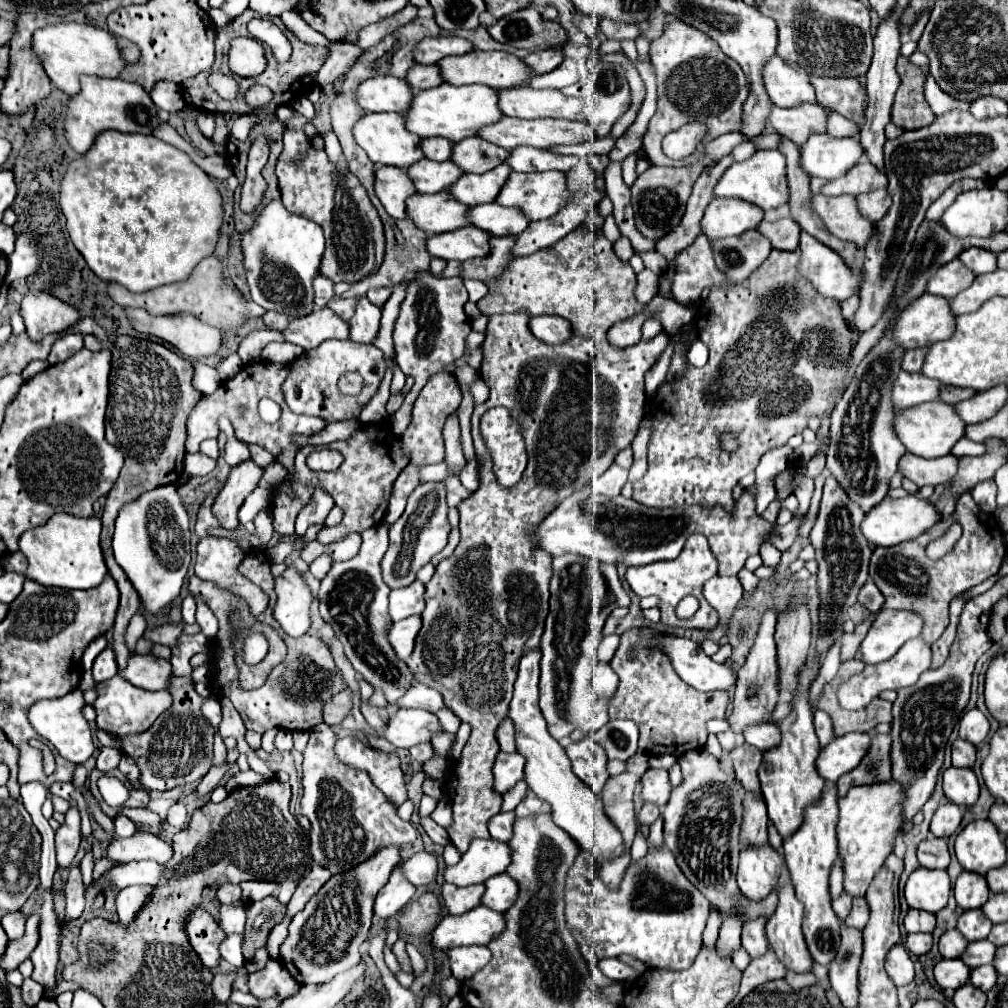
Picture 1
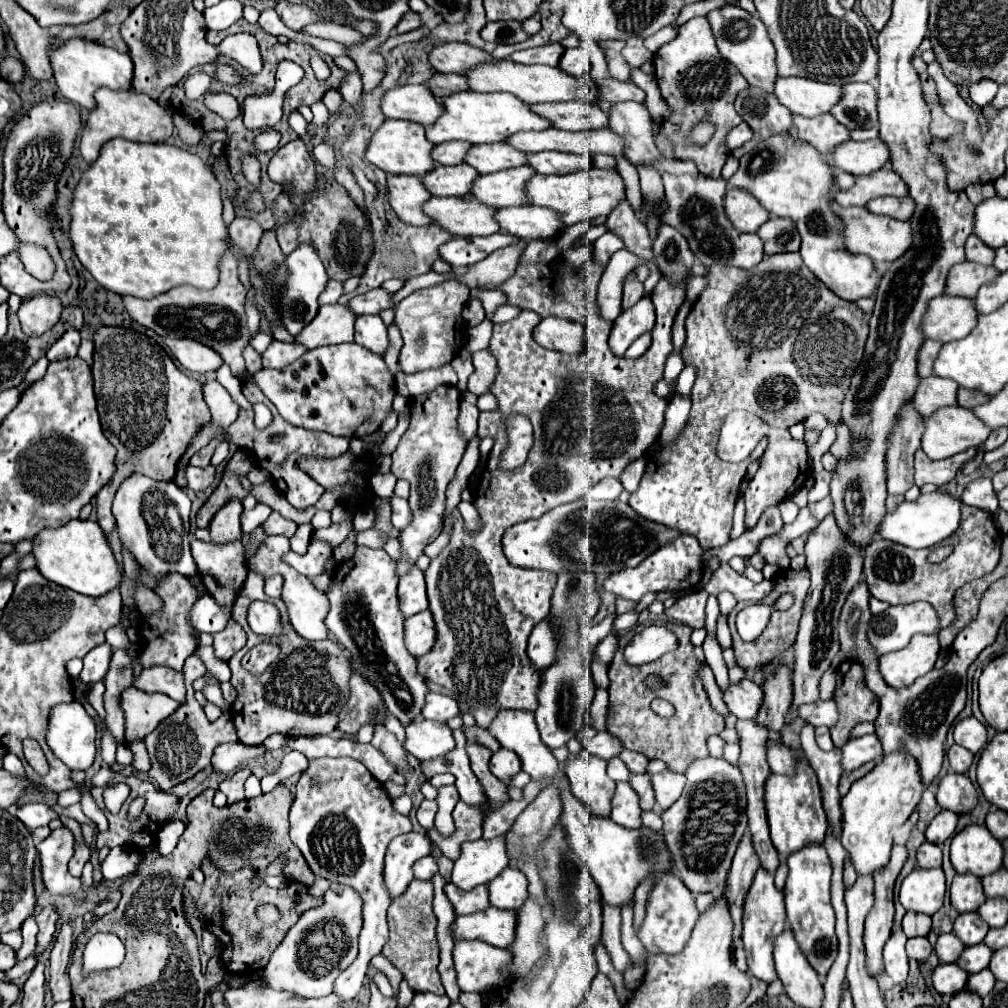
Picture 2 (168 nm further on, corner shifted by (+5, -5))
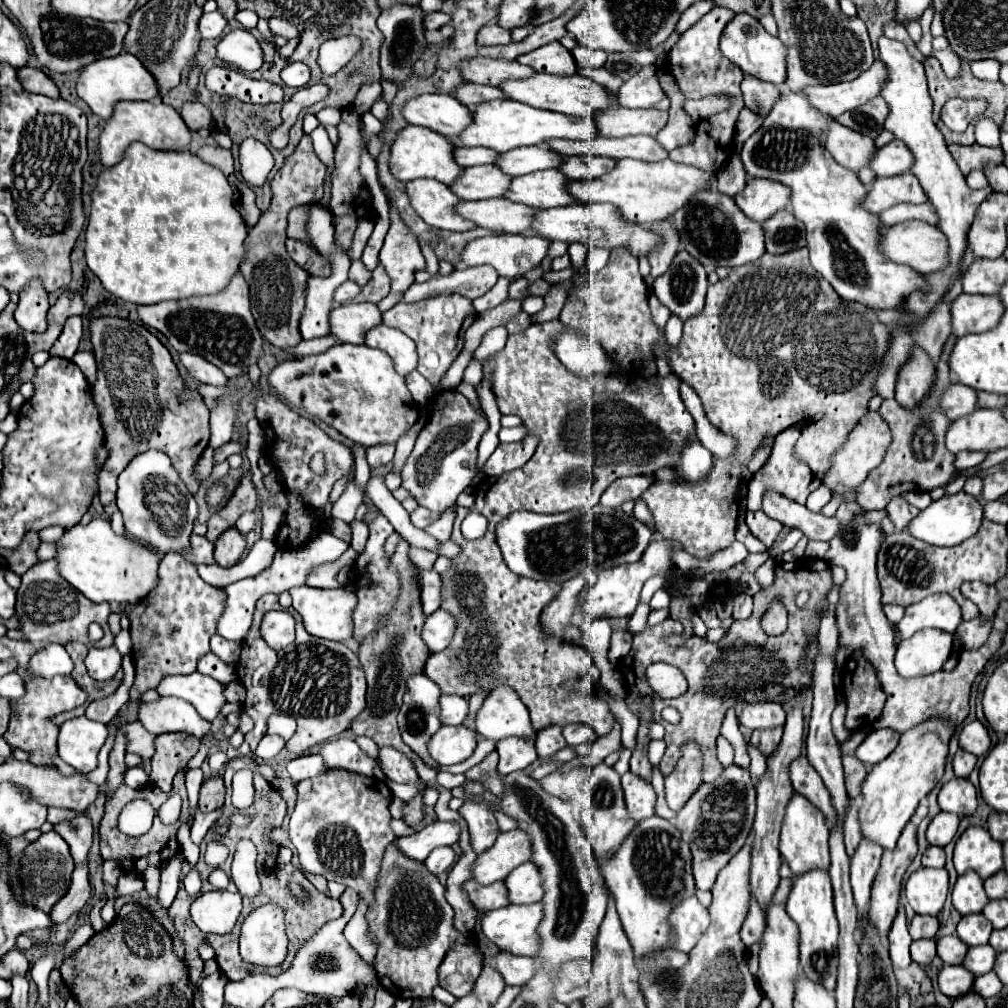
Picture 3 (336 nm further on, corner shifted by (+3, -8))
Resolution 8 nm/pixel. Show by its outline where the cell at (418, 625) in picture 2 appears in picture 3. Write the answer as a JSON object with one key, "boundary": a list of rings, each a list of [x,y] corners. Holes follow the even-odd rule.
{"boundary":[[[437,609],[425,621],[423,641],[427,643],[427,647],[429,647],[431,653],[443,651],[445,647],[449,647],[453,635],[455,635],[455,629],[457,629],[457,619],[449,611]]]}

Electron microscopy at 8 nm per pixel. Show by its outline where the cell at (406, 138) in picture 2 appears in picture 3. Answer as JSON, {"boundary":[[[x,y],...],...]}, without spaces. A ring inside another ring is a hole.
{"boundary":[[[407,125],[397,135],[397,139],[395,139],[393,147],[391,147],[391,171],[399,181],[405,181],[405,183],[423,177],[423,179],[437,179],[441,183],[451,185],[463,173],[463,167],[457,165],[457,161],[453,157],[453,151],[455,151],[455,145],[447,137],[435,133],[435,131],[427,129],[427,127]]]}

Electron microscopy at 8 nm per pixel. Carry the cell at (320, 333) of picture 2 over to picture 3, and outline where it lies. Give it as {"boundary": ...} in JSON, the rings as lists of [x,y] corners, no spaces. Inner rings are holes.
{"boundary":[[[347,303],[331,311],[331,335],[341,343],[365,343],[365,333],[383,323],[375,303]]]}

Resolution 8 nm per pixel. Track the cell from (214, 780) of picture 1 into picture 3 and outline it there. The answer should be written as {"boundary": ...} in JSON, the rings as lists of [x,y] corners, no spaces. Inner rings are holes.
{"boundary":[[[265,735],[261,739],[261,743],[259,743],[259,747],[257,747],[253,757],[259,759],[259,761],[267,761],[267,759],[275,757],[283,747],[285,747],[285,739],[283,737],[279,737],[279,735]]]}

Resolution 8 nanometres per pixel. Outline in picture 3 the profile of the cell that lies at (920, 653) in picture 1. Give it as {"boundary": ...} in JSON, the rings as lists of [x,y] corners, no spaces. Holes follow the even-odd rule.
{"boundary":[[[921,629],[897,647],[895,667],[903,677],[929,675],[943,667],[953,649],[953,635],[941,629]]]}

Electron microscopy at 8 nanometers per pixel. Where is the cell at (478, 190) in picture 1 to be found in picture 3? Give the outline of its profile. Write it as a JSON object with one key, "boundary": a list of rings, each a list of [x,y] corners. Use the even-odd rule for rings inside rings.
{"boundary":[[[547,169],[547,171],[537,171],[533,175],[515,177],[505,197],[541,209],[573,205],[577,201],[573,199],[573,195],[569,195],[567,185],[569,179],[559,169]]]}

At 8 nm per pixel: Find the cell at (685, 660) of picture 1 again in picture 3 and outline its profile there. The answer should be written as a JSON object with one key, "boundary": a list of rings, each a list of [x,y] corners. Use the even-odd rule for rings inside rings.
{"boundary":[[[749,703],[743,707],[741,725],[749,729],[773,729],[785,725],[785,711],[779,703]]]}

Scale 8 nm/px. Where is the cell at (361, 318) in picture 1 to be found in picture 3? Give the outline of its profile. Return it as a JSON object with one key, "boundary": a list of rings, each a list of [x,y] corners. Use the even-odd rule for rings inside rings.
{"boundary":[[[379,325],[367,333],[365,343],[369,347],[385,351],[395,361],[395,369],[401,375],[409,375],[417,369],[417,351],[413,347],[413,341],[401,331],[387,325]]]}

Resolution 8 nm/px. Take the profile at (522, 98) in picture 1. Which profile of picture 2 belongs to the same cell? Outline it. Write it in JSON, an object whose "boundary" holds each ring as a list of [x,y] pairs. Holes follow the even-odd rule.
{"boundary":[[[569,100],[569,102],[545,102],[531,104],[531,112],[551,122],[553,128],[561,130],[593,130],[605,128],[609,118],[595,104]]]}

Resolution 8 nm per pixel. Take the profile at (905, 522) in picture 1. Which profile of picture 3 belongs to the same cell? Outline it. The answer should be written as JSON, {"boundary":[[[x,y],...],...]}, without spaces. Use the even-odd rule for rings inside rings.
{"boundary":[[[959,491],[957,495],[951,497],[941,497],[939,501],[933,501],[927,509],[923,509],[911,523],[909,523],[909,533],[925,543],[933,543],[933,545],[959,545],[963,541],[967,541],[969,537],[973,537],[983,521],[983,505],[979,503],[979,499],[975,499],[973,495],[967,495],[965,491]]]}

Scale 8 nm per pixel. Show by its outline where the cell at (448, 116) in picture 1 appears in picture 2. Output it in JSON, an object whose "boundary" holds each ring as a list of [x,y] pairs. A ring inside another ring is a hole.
{"boundary":[[[463,90],[455,92],[451,96],[441,98],[441,108],[443,114],[437,118],[435,124],[425,128],[427,140],[431,144],[441,144],[449,140],[465,140],[469,144],[483,144],[483,142],[503,142],[507,136],[521,132],[521,130],[545,130],[549,128],[547,120],[533,116],[529,112],[529,106],[521,100],[517,100],[511,94],[505,92],[473,92],[473,90]]]}

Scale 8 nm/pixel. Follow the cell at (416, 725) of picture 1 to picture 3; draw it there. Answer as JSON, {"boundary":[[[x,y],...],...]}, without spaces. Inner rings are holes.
{"boundary":[[[443,725],[437,735],[429,741],[429,753],[439,765],[455,765],[469,759],[477,745],[477,731],[467,729],[465,725],[447,727]]]}

